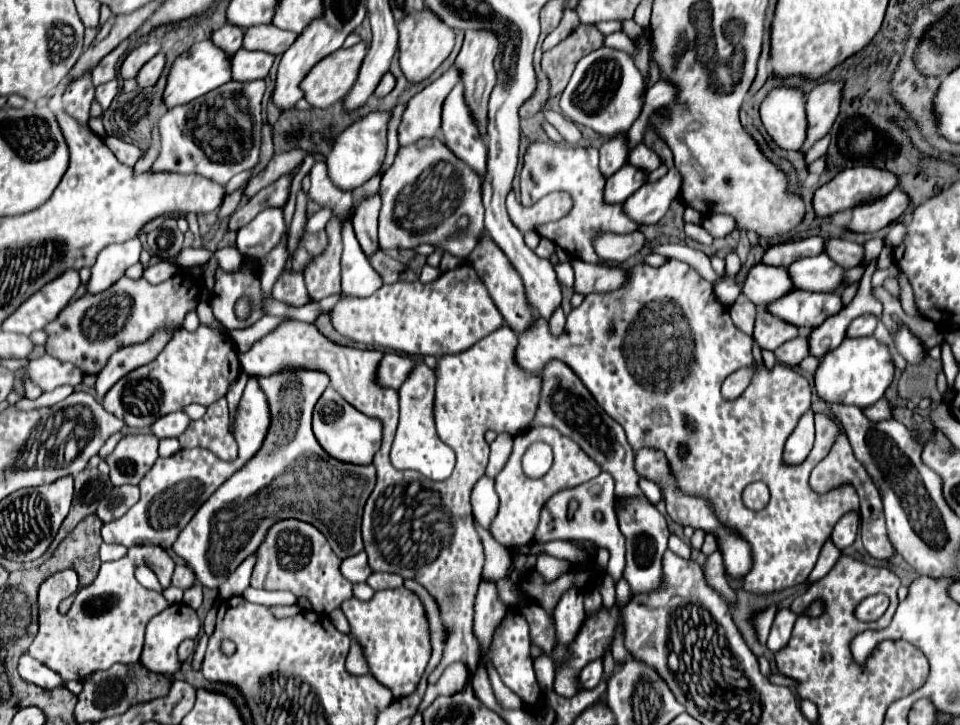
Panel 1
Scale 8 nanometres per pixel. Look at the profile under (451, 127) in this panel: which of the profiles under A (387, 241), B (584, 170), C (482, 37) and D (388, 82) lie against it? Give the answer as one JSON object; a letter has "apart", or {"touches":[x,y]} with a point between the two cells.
{"A":{"touches":[459,158]},"B":"apart","C":{"touches":[471,111]},"D":"apart"}

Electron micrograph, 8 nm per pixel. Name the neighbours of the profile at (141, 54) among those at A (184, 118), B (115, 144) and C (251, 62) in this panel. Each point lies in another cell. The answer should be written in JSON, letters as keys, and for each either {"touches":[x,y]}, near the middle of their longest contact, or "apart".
{"A":"apart","B":"apart","C":"apart"}

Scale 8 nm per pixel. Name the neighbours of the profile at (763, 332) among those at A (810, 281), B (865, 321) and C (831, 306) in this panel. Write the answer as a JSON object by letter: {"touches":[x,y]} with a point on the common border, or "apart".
{"A":"apart","B":"apart","C":{"touches":[783,320]}}

